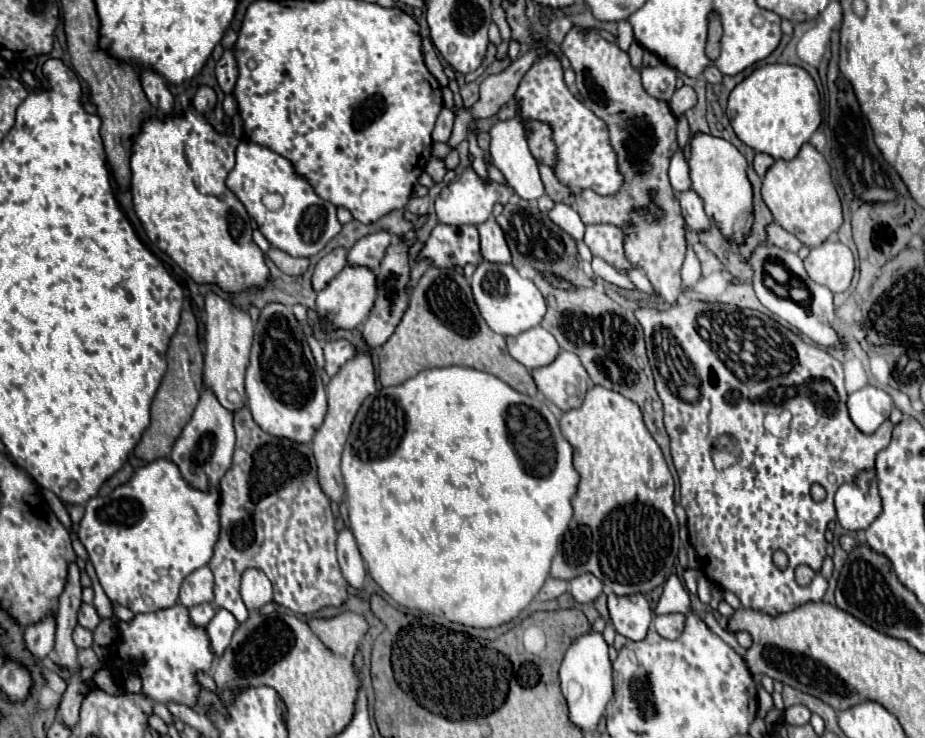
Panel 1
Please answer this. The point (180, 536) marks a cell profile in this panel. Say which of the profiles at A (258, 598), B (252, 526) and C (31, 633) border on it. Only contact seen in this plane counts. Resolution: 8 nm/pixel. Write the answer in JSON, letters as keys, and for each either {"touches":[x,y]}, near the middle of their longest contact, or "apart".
{"A":"apart","B":{"touches":[219,526]},"C":"apart"}

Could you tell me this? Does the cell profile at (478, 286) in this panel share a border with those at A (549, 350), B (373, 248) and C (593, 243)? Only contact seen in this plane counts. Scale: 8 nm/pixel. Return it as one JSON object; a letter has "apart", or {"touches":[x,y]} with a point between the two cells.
{"A":{"touches":[524,331]},"B":"apart","C":"apart"}

